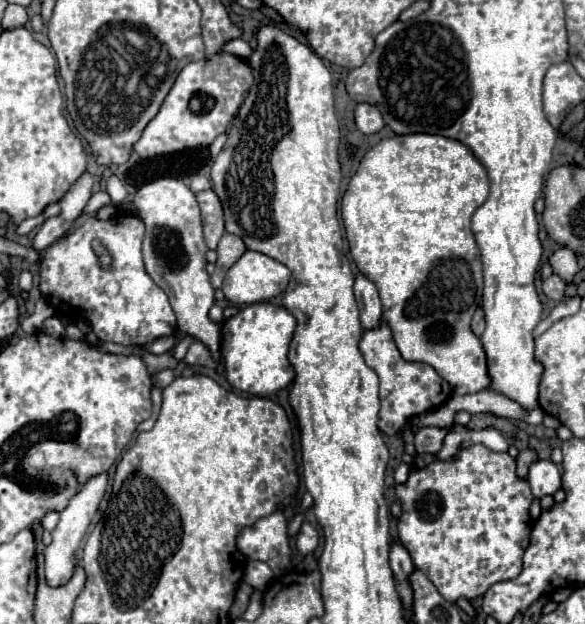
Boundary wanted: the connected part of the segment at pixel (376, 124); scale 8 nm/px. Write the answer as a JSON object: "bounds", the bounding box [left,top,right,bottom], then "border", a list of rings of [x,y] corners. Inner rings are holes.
{"bounds":[356,103,384,135],"border":[[[360,103],[356,107],[356,125],[362,133],[370,135],[370,133],[376,133],[384,127],[384,121],[382,121],[382,115],[378,113],[378,109],[374,105],[366,105],[366,103]]]}

